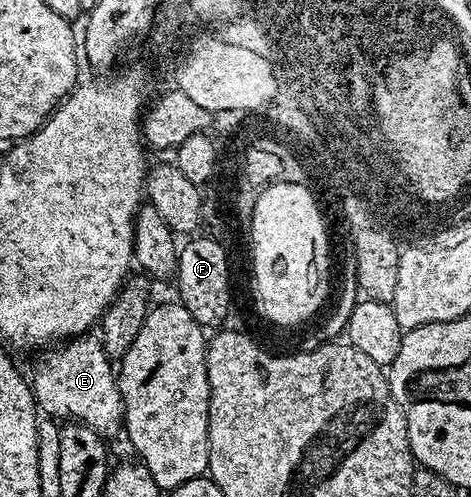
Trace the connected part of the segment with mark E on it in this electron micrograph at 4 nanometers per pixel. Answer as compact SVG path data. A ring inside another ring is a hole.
M94 332L80 334L43 354L46 355L35 364L32 377L34 401L43 415L84 423L100 435L124 422L126 409L116 385L116 370L113 365L110 367L110 358Z

